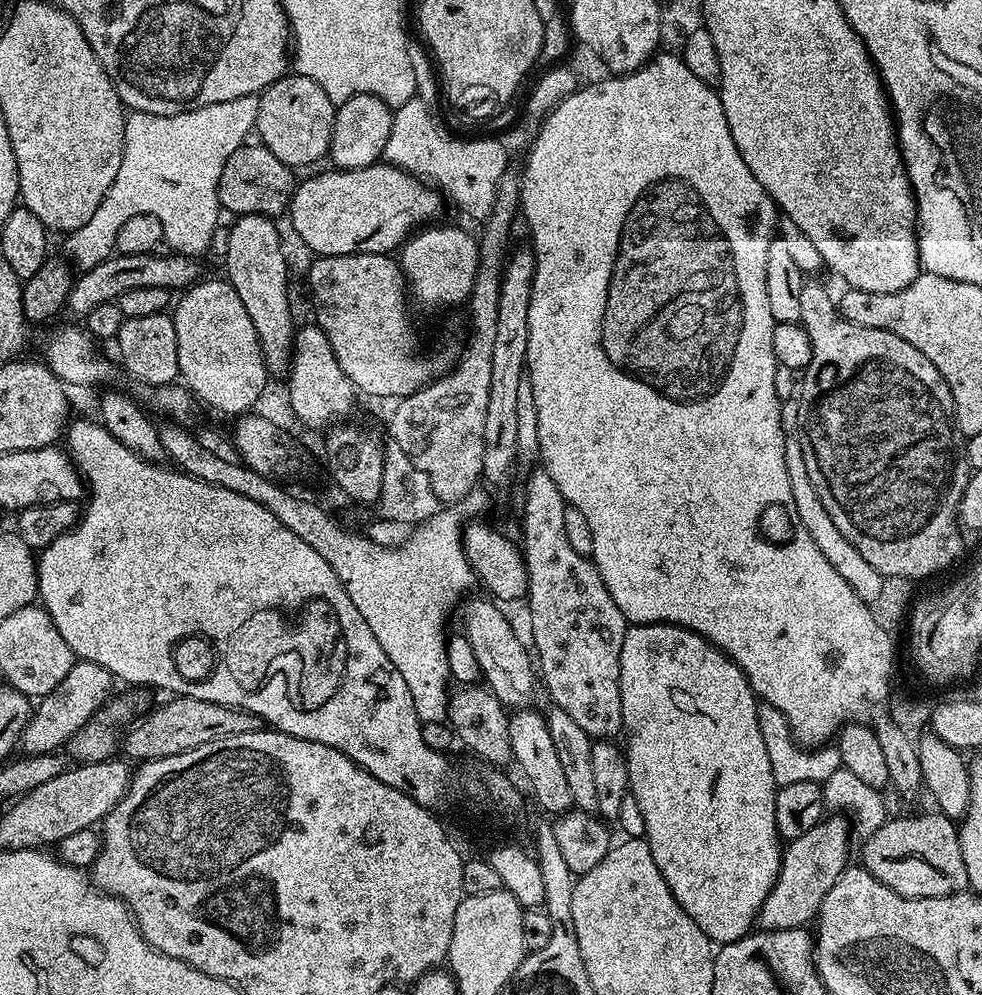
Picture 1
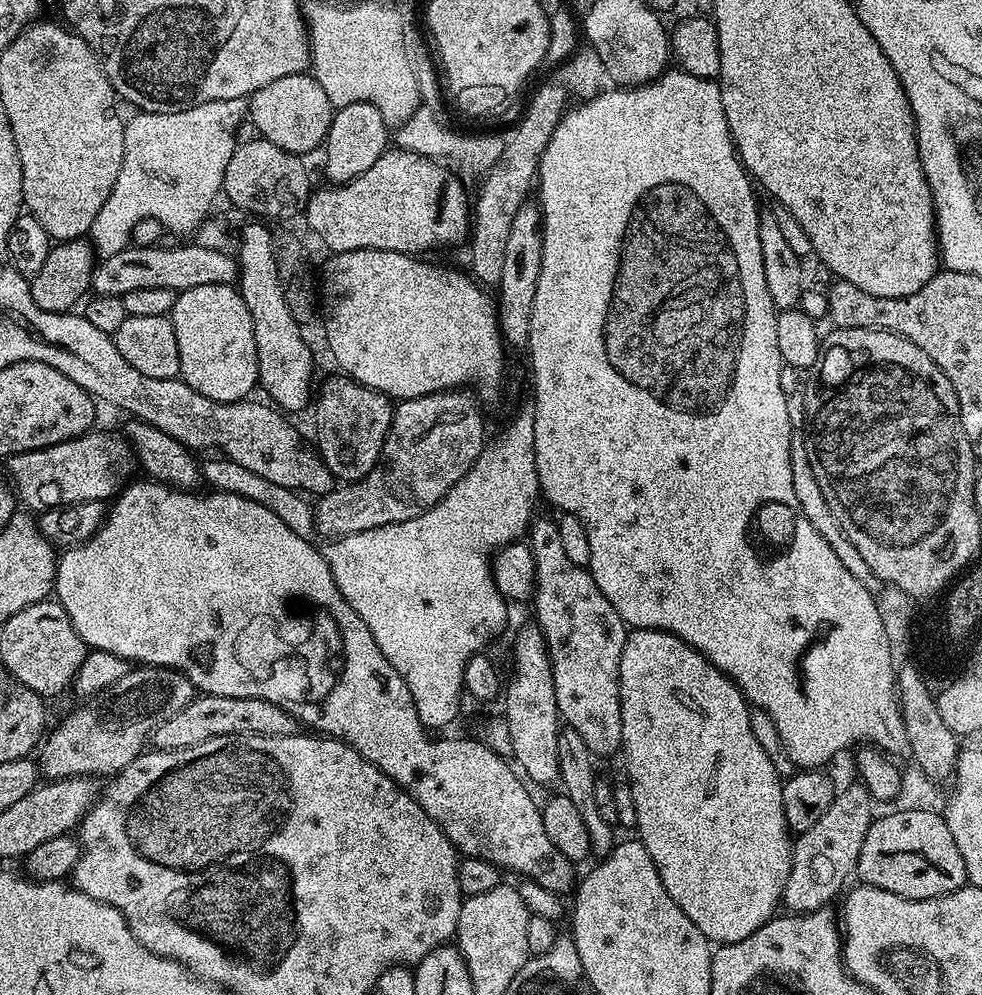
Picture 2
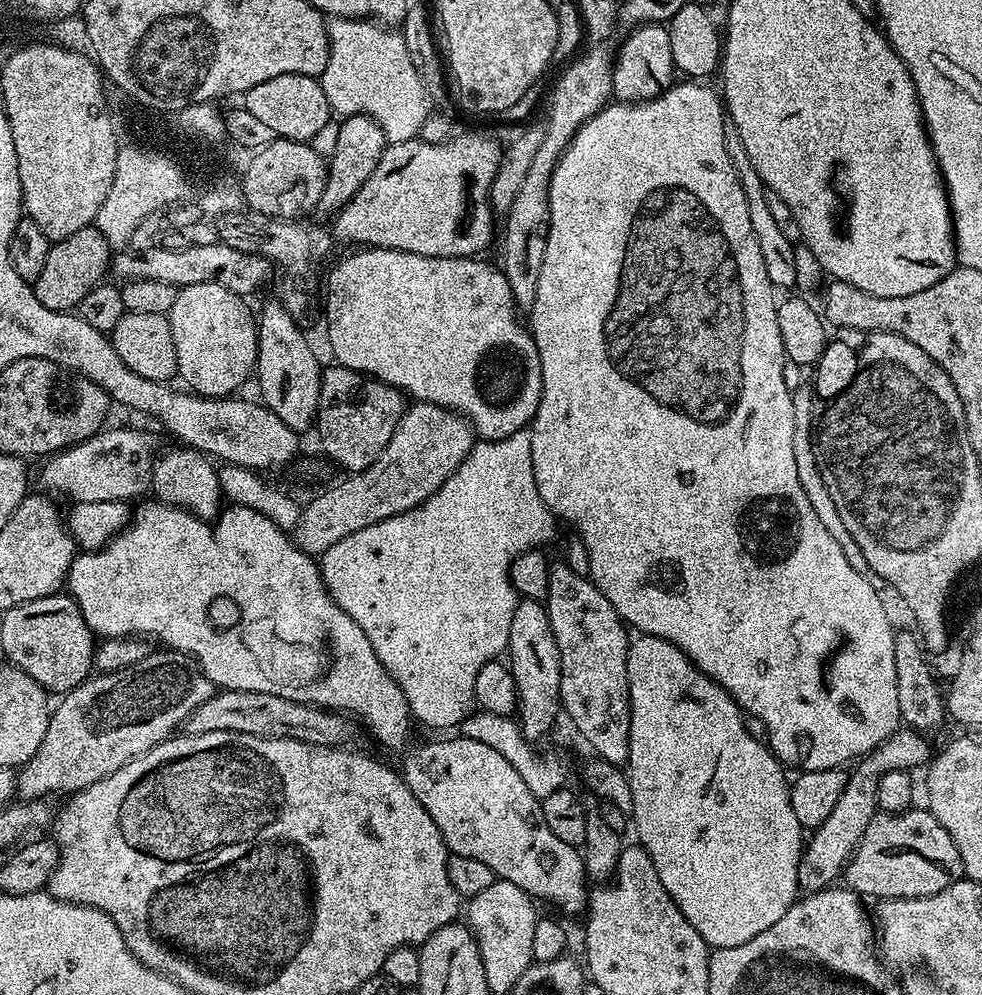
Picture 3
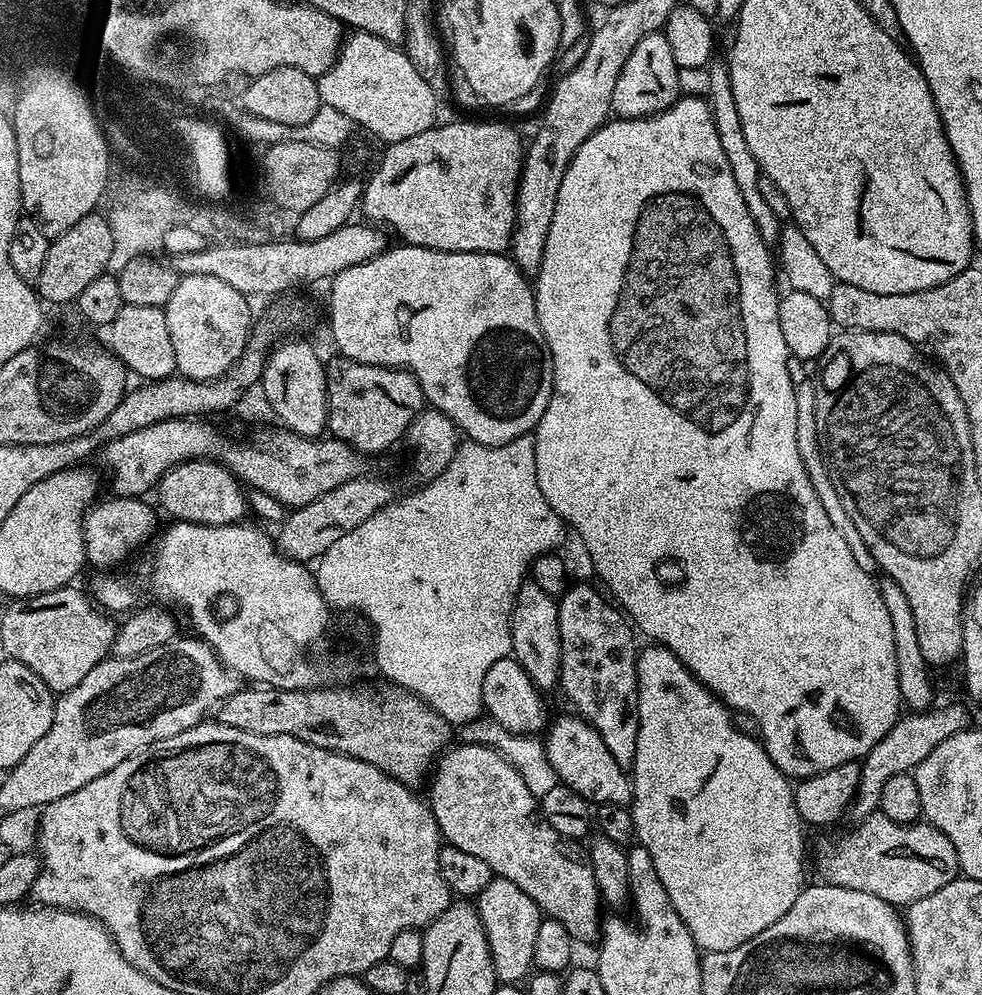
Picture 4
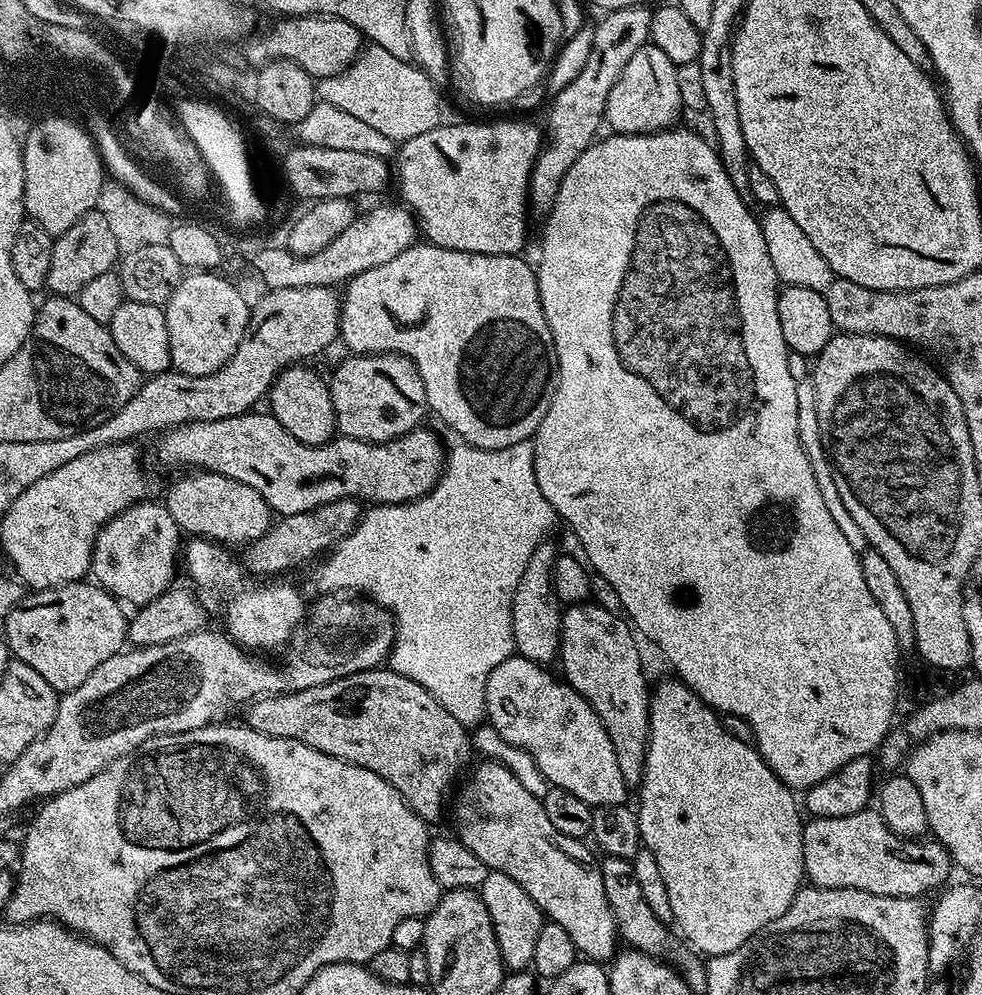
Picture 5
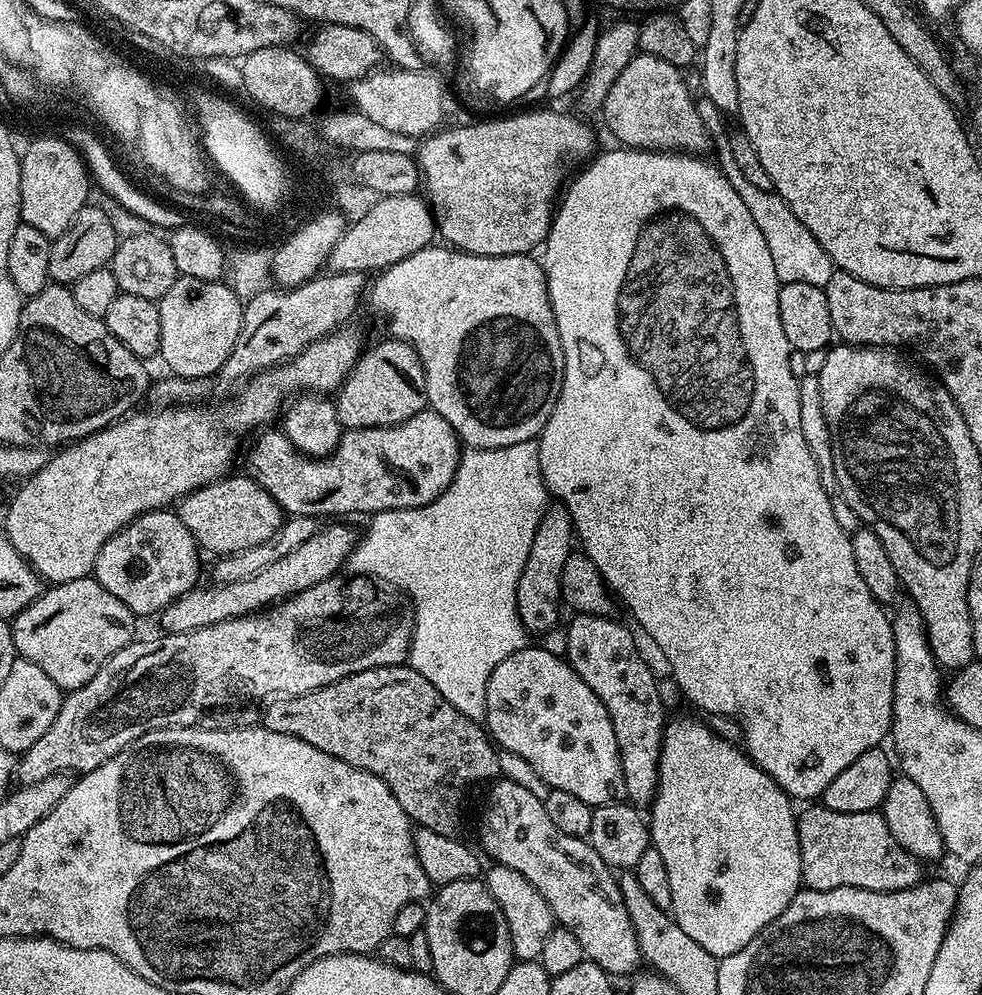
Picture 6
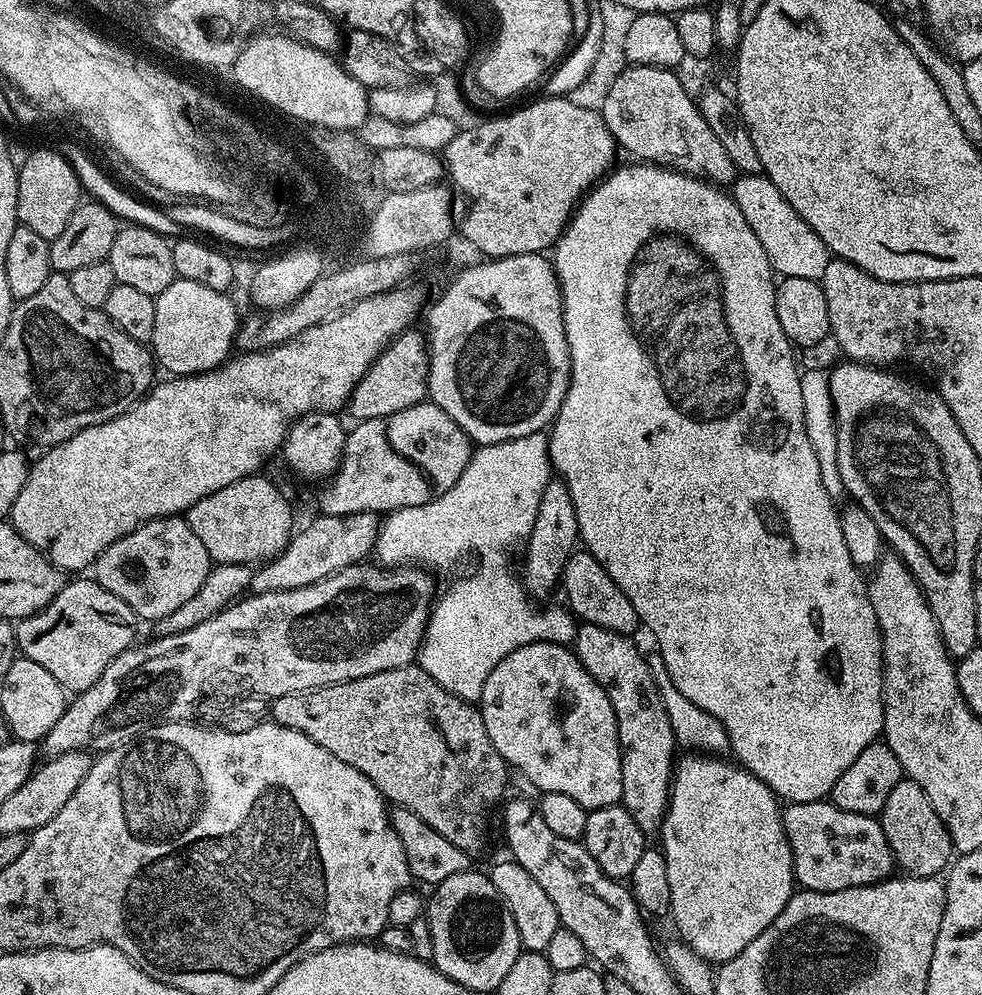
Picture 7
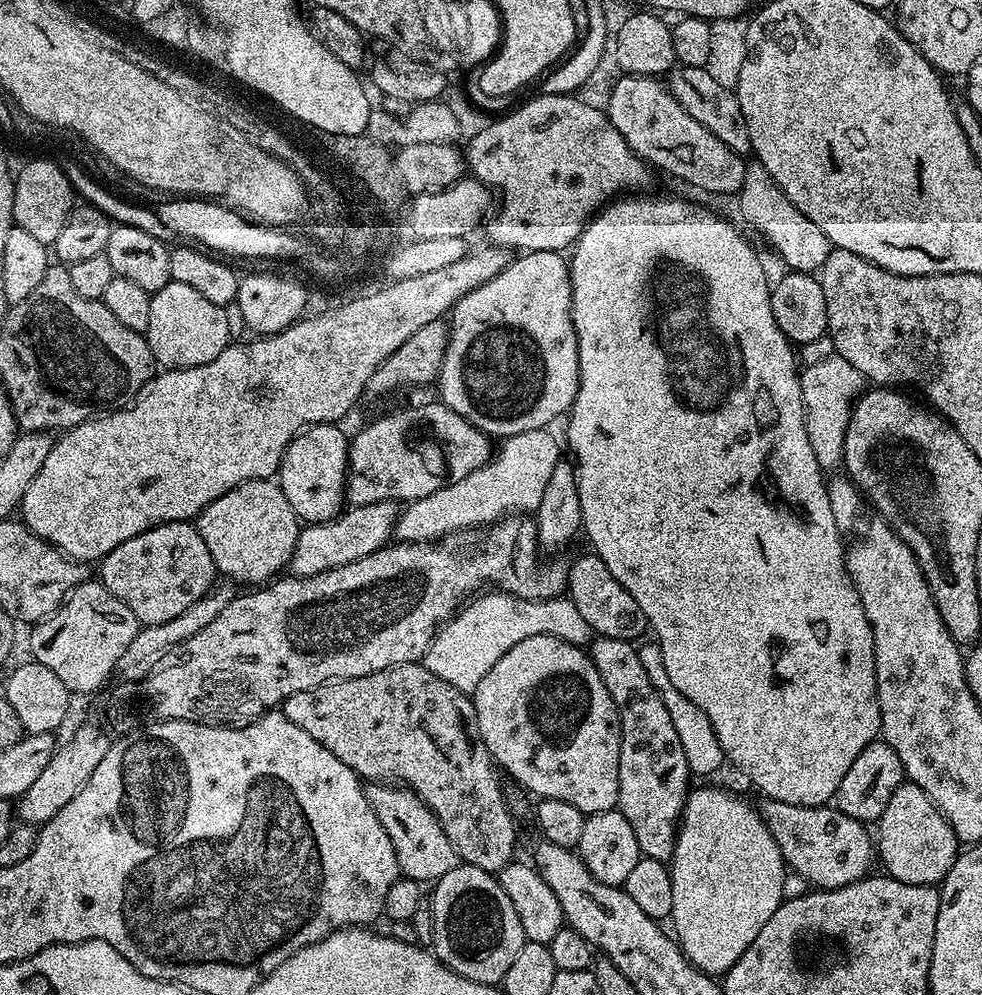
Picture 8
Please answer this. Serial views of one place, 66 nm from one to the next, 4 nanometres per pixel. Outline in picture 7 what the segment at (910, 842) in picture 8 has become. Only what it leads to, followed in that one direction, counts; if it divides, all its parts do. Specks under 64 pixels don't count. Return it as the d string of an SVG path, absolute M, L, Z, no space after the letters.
M901 778L898 786L894 786L894 790L890 790L890 798L886 798L886 806L882 806L878 819L886 834L886 842L890 842L893 861L899 867L901 864L904 867L901 869L907 875L939 877L949 867L954 856L952 839L942 822L942 818L938 818L934 806L930 806L930 798L926 798L926 794L922 794L922 786L918 786L907 778Z

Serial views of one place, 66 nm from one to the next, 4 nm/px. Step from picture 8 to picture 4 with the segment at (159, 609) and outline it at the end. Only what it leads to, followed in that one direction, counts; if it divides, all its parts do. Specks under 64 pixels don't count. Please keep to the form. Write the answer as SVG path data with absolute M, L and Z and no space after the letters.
M117 496L112 500L101 499L89 511L84 521L84 558L96 570L116 570L116 567L127 558L131 552L136 552L148 539L155 537L157 509L147 503L147 499L139 496Z

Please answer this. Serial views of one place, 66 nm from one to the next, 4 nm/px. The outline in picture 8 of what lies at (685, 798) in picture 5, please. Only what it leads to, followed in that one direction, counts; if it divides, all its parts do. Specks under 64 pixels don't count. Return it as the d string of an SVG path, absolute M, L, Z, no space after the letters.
M693 787L689 791L688 799L684 801L684 812L680 816L676 832L676 845L672 851L670 871L672 873L672 885L674 886L674 906L670 917L673 928L671 928L671 931L688 961L699 968L701 972L706 972L713 978L723 977L724 973L730 970L730 966L734 966L734 962L738 962L738 958L742 958L746 946L750 946L750 942L754 942L754 938L758 938L758 930L762 930L762 926L766 926L766 922L770 922L770 914L774 914L774 910L778 910L778 906L784 903L786 899L784 890L786 865L784 855L778 850L778 842L774 842L774 834L770 834L770 830L764 819L761 818L755 803L752 805L750 801L743 800L742 797L735 796L734 793L727 792L724 788Z

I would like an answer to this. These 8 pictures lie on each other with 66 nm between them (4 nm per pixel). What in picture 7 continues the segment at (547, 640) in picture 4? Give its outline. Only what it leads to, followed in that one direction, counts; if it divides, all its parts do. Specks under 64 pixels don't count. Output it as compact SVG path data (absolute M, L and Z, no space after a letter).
M553 478L549 480L546 490L542 490L542 502L538 502L538 518L534 518L534 526L530 530L530 534L528 535L528 539L526 541L526 547L528 547L528 549L526 549L524 552L524 576L522 572L522 583L524 586L524 591L528 593L529 597L531 597L533 601L547 601L544 599L546 599L552 591L557 591L560 582L560 575L564 573L564 567L566 566L568 557L571 556L573 552L577 551L579 540L580 531L578 530L578 514L574 514L574 498L570 498L570 490L566 487L563 480L559 478Z

